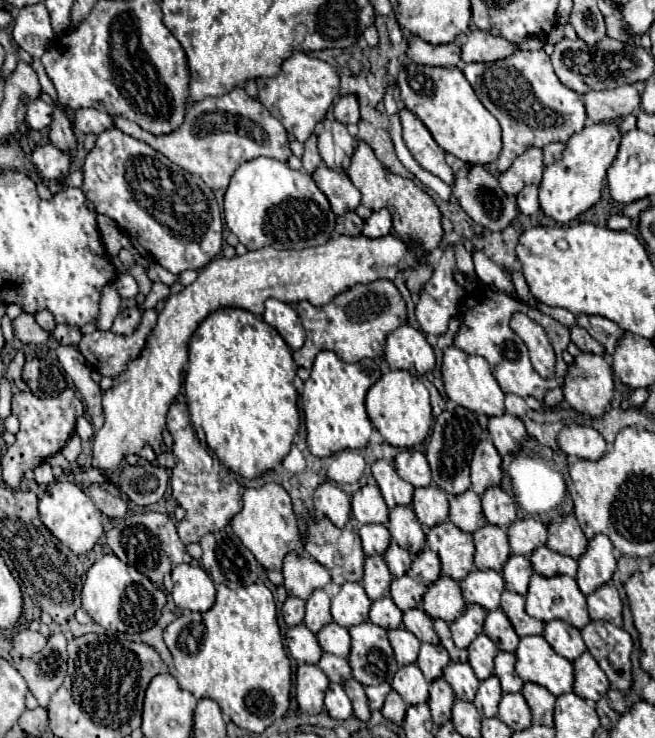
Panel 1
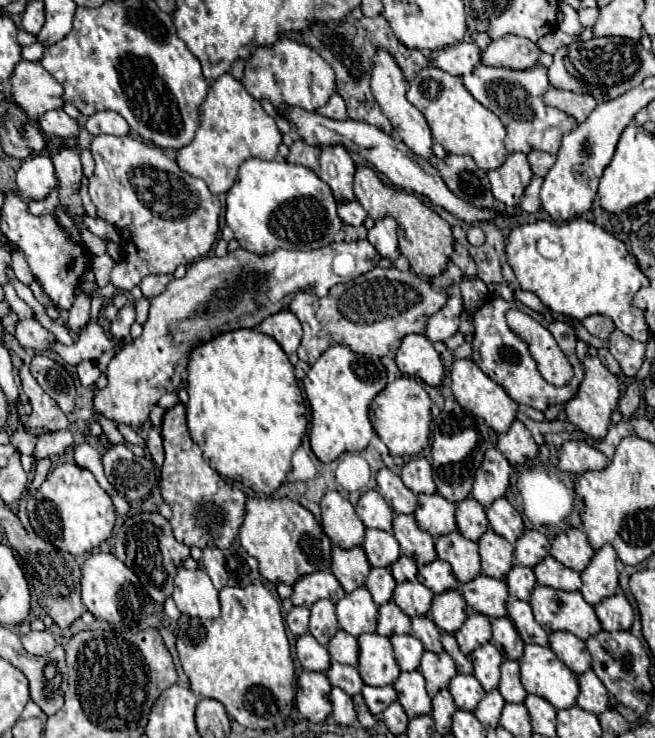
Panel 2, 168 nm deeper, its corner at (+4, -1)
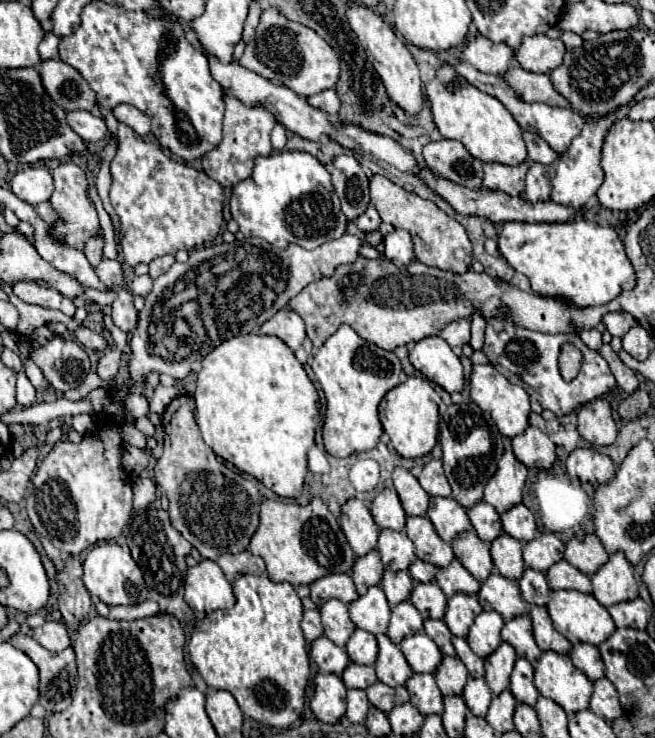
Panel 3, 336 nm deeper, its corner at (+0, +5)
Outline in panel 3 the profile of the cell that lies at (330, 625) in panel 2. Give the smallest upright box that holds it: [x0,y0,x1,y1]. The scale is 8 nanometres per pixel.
[321,600,355,646]

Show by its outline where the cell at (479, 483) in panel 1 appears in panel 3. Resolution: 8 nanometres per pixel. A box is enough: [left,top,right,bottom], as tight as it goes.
[485,442,527,514]

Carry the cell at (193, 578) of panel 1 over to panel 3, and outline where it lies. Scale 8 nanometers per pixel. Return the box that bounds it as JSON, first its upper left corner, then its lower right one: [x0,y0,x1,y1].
[185,560,235,612]

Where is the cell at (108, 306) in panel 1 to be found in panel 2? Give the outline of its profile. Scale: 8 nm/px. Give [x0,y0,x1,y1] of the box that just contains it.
[89,136,221,290]

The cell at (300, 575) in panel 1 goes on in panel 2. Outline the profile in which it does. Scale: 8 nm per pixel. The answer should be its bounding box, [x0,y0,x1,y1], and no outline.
[291,572,345,606]

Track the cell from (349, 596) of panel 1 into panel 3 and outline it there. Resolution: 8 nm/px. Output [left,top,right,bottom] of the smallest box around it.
[349,586,391,634]

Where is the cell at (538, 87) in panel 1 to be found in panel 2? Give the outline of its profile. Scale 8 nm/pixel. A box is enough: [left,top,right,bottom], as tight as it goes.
[463,62,577,154]

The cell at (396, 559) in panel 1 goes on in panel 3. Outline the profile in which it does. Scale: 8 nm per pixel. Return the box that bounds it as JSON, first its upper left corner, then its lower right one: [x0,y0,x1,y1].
[409,560,437,584]

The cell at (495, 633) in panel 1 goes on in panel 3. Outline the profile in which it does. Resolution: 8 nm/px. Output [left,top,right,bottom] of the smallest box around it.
[501,614,543,664]

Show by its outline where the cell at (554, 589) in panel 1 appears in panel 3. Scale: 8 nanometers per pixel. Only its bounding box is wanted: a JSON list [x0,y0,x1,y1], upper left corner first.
[547,590,615,646]

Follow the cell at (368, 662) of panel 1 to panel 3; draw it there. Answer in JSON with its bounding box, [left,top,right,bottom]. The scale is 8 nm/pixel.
[375,634,413,686]

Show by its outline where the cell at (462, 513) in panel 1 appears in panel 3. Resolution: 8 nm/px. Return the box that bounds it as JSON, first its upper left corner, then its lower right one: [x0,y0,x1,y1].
[467,502,503,542]

